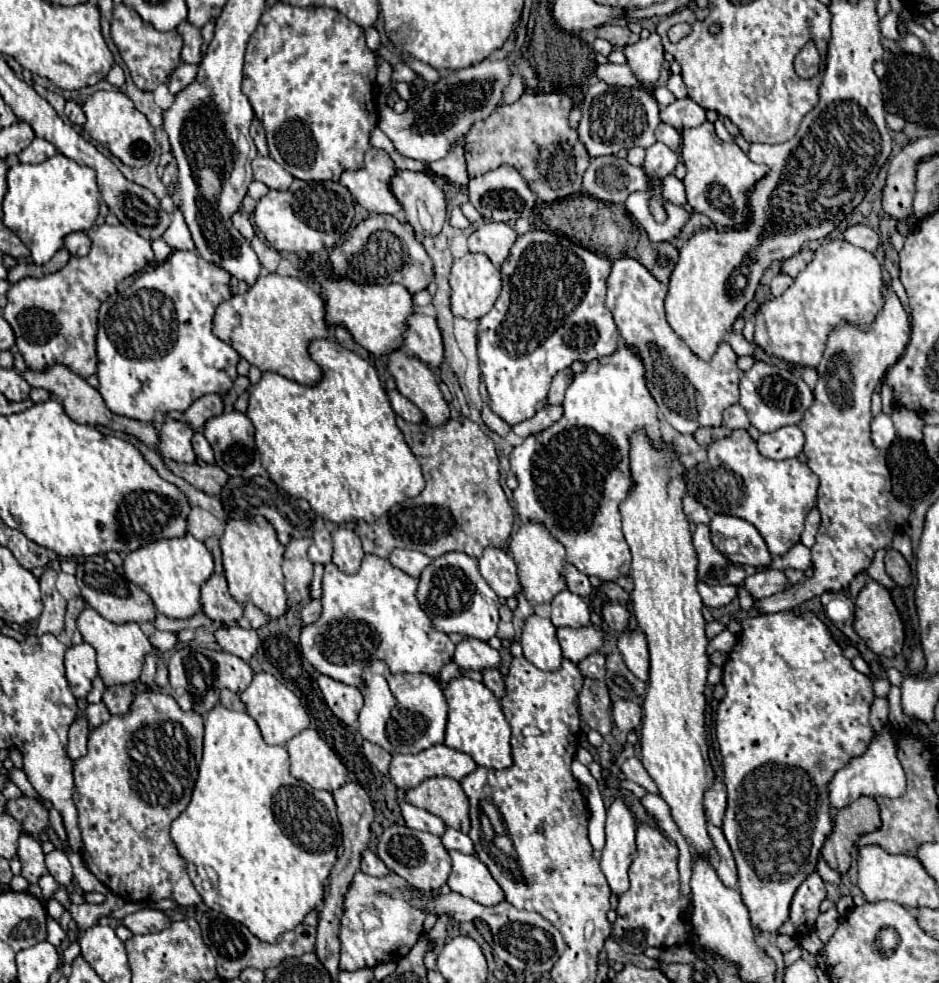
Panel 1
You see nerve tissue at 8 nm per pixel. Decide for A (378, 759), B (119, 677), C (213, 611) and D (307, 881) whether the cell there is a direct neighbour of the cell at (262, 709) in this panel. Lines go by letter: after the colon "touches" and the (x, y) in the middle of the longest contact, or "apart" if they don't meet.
A: apart
B: apart
C: apart
D: touches (260, 731)

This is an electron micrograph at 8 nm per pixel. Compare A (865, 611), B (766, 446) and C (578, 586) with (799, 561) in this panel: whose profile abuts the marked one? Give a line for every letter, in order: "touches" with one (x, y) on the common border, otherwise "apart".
A: apart
B: apart
C: apart

